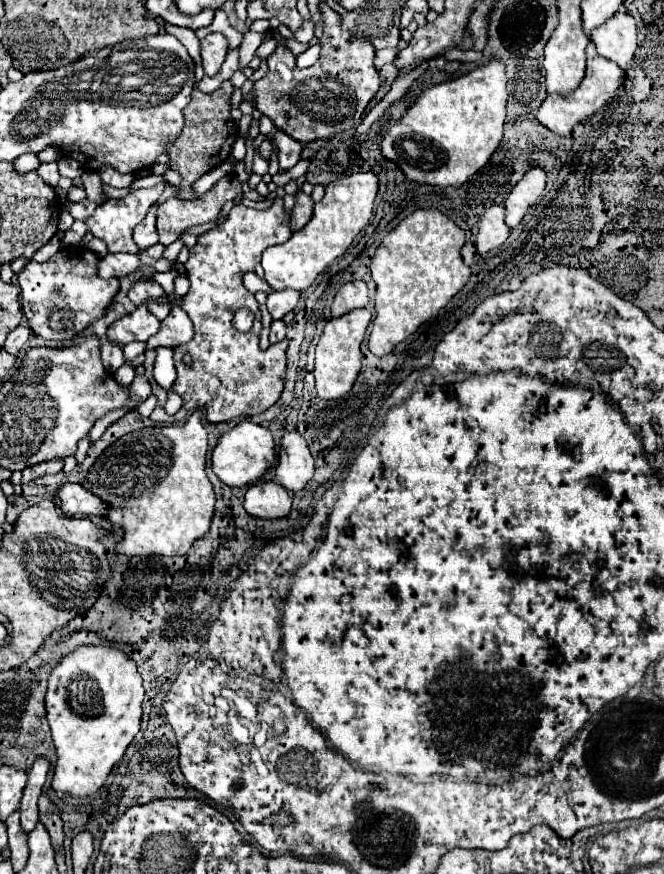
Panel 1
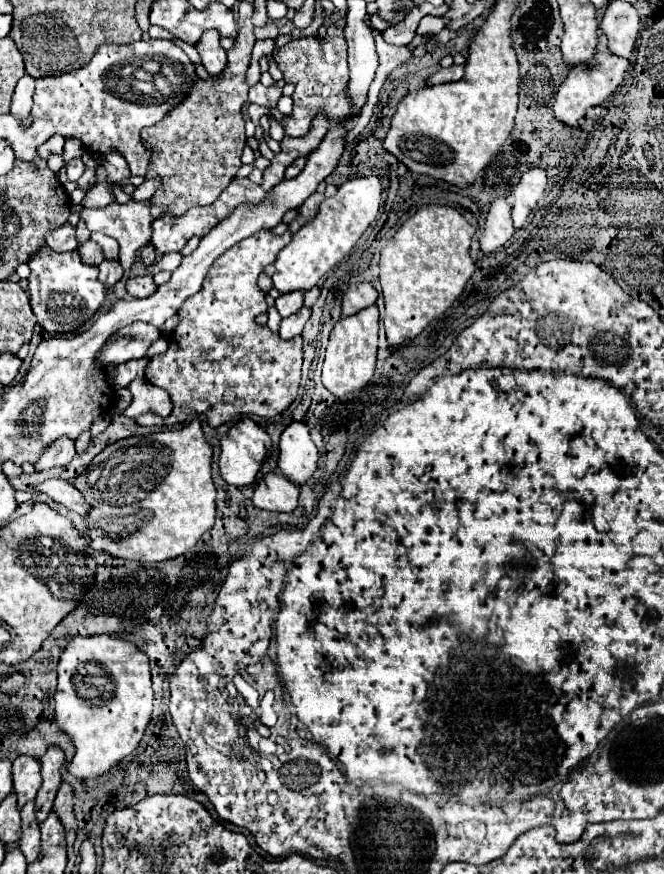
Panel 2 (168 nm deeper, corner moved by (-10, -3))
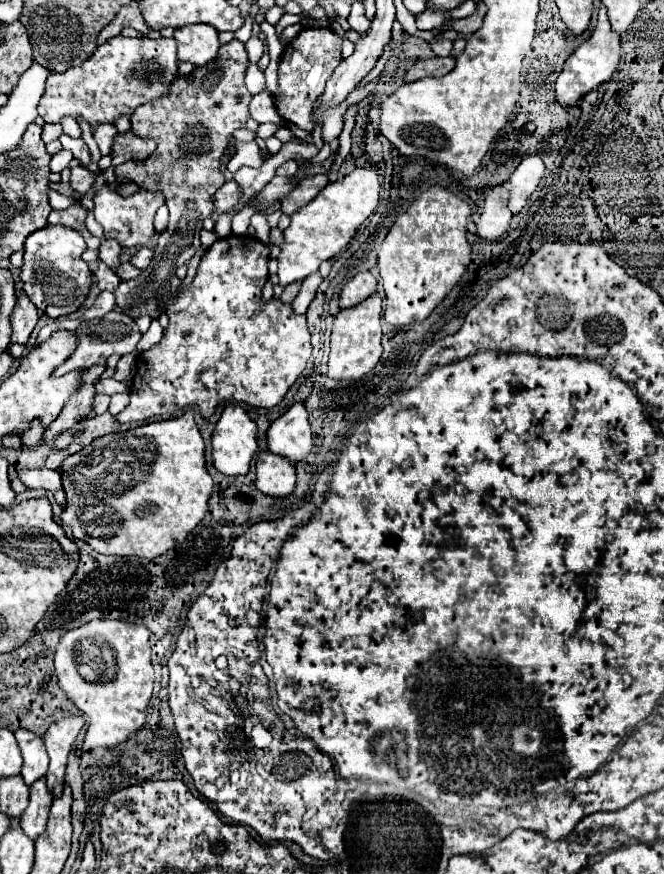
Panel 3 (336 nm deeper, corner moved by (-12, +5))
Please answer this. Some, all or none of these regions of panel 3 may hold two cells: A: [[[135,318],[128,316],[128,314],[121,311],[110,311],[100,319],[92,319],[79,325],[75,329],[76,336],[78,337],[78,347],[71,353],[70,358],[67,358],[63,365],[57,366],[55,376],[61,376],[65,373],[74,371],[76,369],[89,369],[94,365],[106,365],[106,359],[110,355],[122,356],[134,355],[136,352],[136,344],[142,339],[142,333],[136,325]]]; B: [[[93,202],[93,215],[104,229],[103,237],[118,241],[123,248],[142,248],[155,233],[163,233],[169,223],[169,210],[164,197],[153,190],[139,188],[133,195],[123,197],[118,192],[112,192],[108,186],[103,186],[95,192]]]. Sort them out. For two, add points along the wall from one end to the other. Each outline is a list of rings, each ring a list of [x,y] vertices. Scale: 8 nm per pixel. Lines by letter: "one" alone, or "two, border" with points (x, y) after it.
A: one
B: two, border (164, 205), (162, 204), (153, 216), (152, 224), (155, 232)

